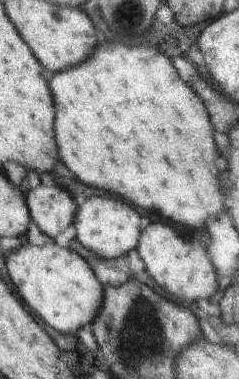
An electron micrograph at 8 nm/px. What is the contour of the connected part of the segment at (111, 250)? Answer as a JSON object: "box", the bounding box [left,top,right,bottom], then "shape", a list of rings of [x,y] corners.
{"box":[74,196,144,259],"shape":[[[92,196],[77,208],[74,221],[78,241],[100,259],[117,259],[128,254],[132,249],[137,249],[141,230],[144,226],[142,215],[135,207],[116,197],[112,199]]]}

